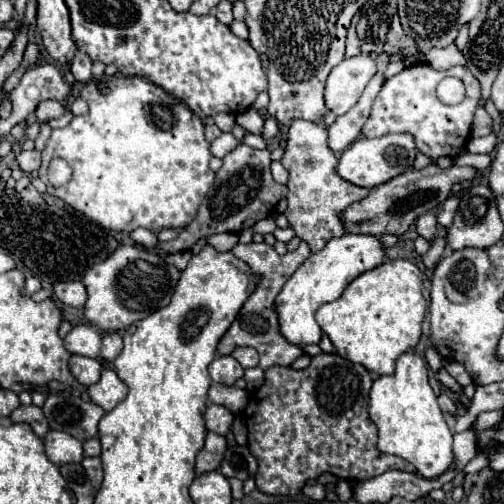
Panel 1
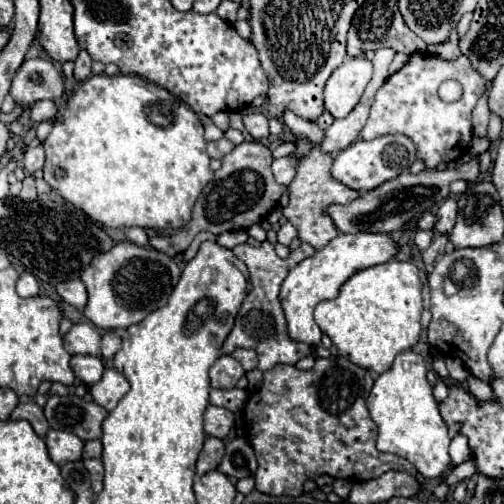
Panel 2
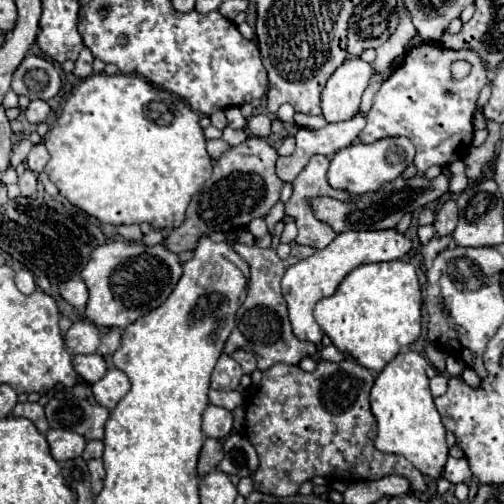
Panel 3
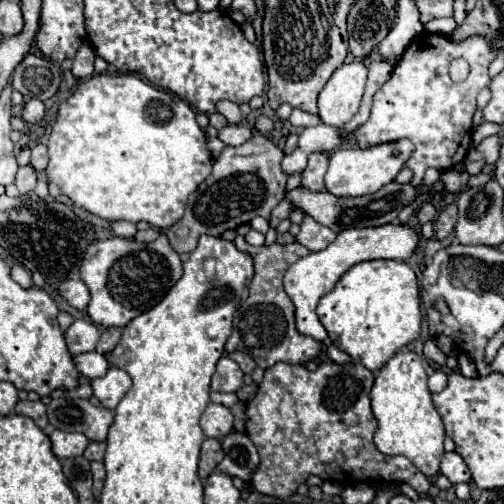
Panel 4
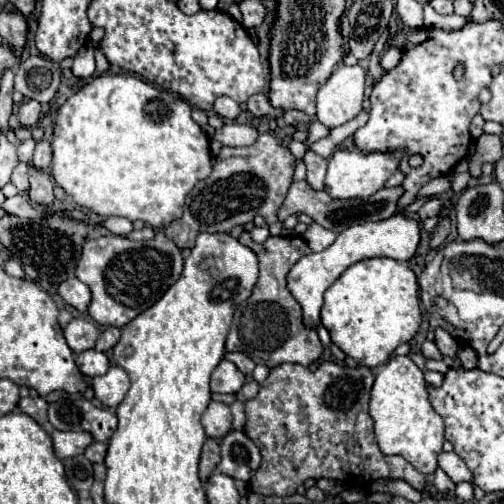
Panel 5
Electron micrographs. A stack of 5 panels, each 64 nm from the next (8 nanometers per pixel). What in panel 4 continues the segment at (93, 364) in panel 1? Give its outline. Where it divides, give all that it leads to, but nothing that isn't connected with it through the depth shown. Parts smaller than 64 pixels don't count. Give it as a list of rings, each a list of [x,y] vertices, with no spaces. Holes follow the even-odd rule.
[[[98,352],[78,354],[78,356],[74,356],[74,364],[80,370],[80,374],[84,374],[90,380],[104,376],[104,372],[108,370],[108,362],[106,362],[104,354],[98,354]]]

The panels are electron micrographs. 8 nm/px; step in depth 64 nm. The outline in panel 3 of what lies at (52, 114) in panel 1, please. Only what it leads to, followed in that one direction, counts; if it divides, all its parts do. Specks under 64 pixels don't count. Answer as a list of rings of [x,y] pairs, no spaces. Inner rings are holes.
[[[32,100],[32,102],[28,104],[24,116],[26,116],[26,120],[28,120],[30,124],[40,124],[40,122],[46,120],[48,112],[50,112],[50,106],[48,106],[44,100]]]

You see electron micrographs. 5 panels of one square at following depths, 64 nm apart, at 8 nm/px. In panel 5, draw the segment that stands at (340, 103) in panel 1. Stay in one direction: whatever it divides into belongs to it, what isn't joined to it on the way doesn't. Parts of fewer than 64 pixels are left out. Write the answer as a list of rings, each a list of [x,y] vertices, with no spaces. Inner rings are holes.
[[[340,64],[332,72],[326,84],[318,90],[318,122],[322,122],[326,128],[336,128],[362,112],[364,74],[366,72],[358,64]]]

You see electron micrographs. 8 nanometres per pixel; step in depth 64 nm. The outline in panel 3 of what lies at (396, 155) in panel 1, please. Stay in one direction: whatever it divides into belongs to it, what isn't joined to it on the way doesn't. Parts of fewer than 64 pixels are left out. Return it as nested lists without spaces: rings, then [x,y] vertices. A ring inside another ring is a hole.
[[[396,136],[396,138],[384,138],[372,144],[352,144],[348,148],[338,150],[332,160],[330,160],[330,170],[328,170],[328,184],[334,190],[344,190],[348,194],[366,194],[366,192],[376,192],[380,186],[386,182],[392,182],[398,178],[408,164],[412,164],[414,158],[414,144],[408,138]],[[388,160],[402,160],[402,162],[388,162]]]

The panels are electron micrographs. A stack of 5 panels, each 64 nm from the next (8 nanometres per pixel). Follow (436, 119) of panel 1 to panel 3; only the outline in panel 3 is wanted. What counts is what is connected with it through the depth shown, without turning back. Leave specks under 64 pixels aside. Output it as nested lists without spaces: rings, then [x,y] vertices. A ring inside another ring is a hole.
[[[438,42],[412,46],[392,70],[392,76],[376,92],[372,110],[366,116],[366,126],[358,134],[358,140],[362,144],[372,144],[380,138],[406,136],[416,146],[414,166],[418,176],[424,176],[430,166],[448,168],[454,160],[464,158],[472,146],[476,98],[488,82],[486,62],[476,50],[450,50]],[[454,60],[466,60],[472,64],[470,74],[464,80],[452,78],[450,64]]]

